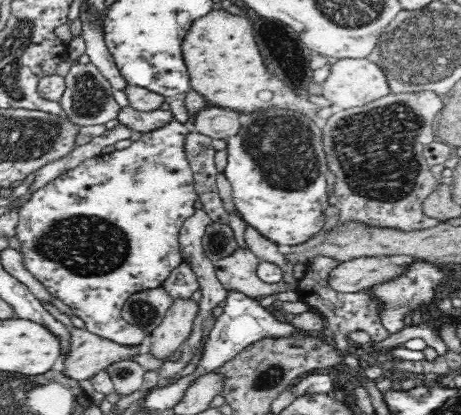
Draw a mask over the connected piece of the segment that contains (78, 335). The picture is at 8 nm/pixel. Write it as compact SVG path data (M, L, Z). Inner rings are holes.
M47 303L45 308L49 309L50 312L56 317L56 320L61 324L66 326L66 329L70 334L70 353L67 357L67 360L60 364L60 367L63 369L63 372L67 376L75 379L76 381L88 380L90 377L93 377L99 371L103 371L112 366L117 366L126 360L133 360L135 357L141 354L151 353L151 334L146 334L145 339L135 345L135 347L128 347L127 345L121 345L111 341L111 339L105 339L103 337L94 335L86 330L77 329L72 323L72 319L67 315L59 312L57 308L51 303Z

